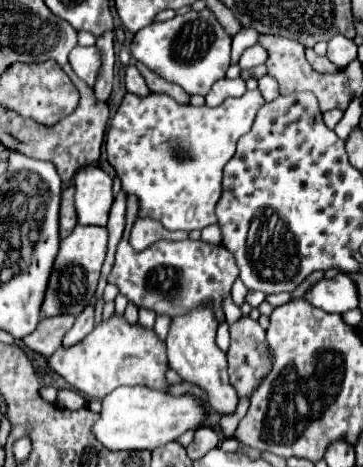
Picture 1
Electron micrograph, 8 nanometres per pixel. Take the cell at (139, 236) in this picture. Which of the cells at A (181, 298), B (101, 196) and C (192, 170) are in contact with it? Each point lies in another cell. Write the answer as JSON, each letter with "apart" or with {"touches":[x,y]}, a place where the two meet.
{"A":{"touches":[149,245]},"B":"apart","C":{"touches":[162,224]}}

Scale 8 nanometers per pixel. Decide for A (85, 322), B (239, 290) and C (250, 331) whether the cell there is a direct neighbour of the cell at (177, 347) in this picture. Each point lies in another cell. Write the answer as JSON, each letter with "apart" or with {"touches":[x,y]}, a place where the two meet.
{"A":"apart","B":"apart","C":{"touches":[228,378]}}

